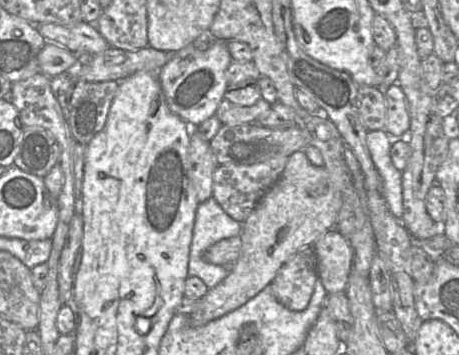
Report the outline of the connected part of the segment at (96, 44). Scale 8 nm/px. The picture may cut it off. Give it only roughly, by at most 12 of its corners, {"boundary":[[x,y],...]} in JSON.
{"boundary":[[33,24],[46,43],[99,54],[110,47],[96,24]]}

